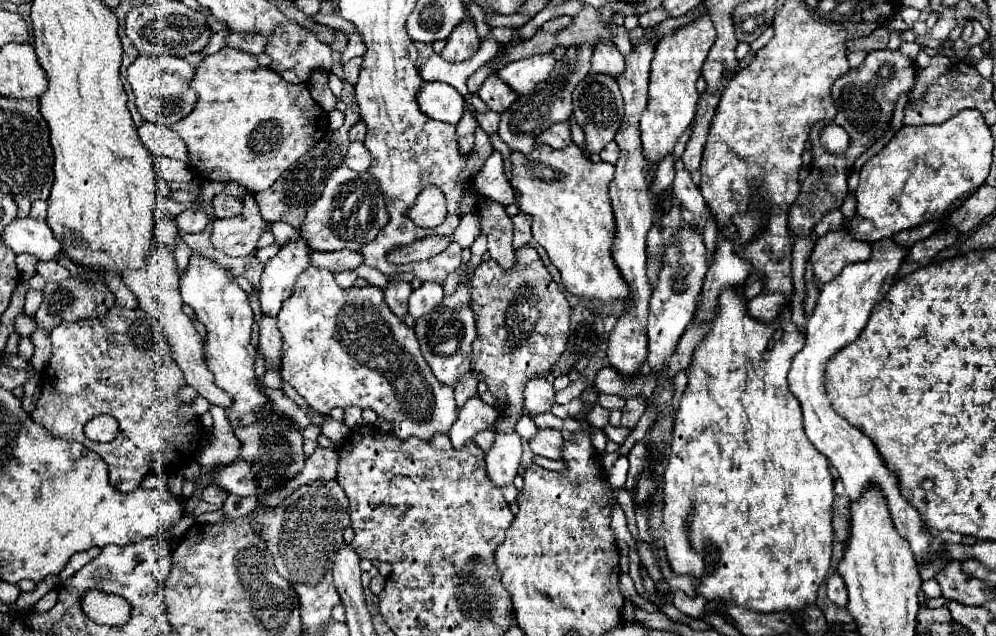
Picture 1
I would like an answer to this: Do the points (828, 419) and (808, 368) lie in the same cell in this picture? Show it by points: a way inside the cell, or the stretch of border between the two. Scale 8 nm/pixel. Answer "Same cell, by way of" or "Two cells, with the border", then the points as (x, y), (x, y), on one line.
Same cell, by way of (814, 394)

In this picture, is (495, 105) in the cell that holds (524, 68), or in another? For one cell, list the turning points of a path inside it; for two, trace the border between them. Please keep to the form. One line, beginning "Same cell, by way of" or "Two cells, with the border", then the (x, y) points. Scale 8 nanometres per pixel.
Two cells, with the border (495, 73), (499, 76), (499, 79), (504, 84), (508, 85), (508, 88), (512, 89), (512, 92), (516, 93), (516, 96)

